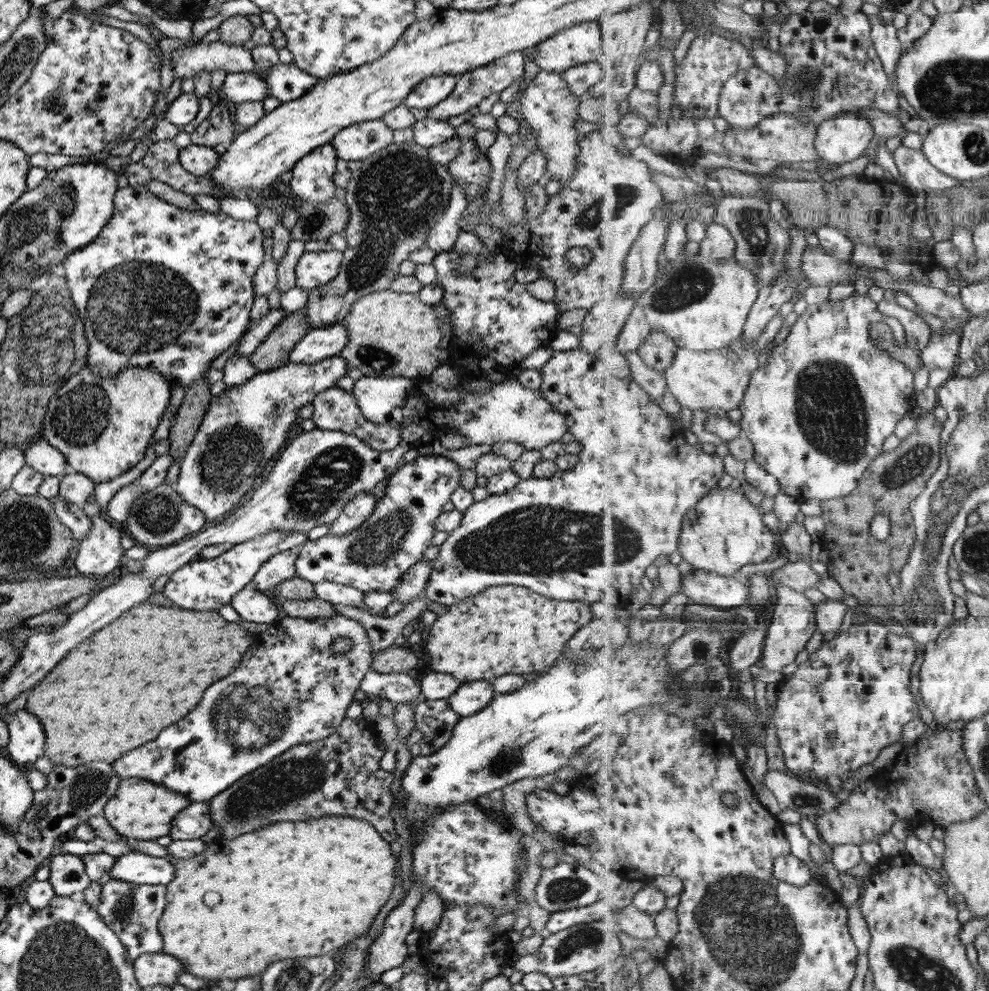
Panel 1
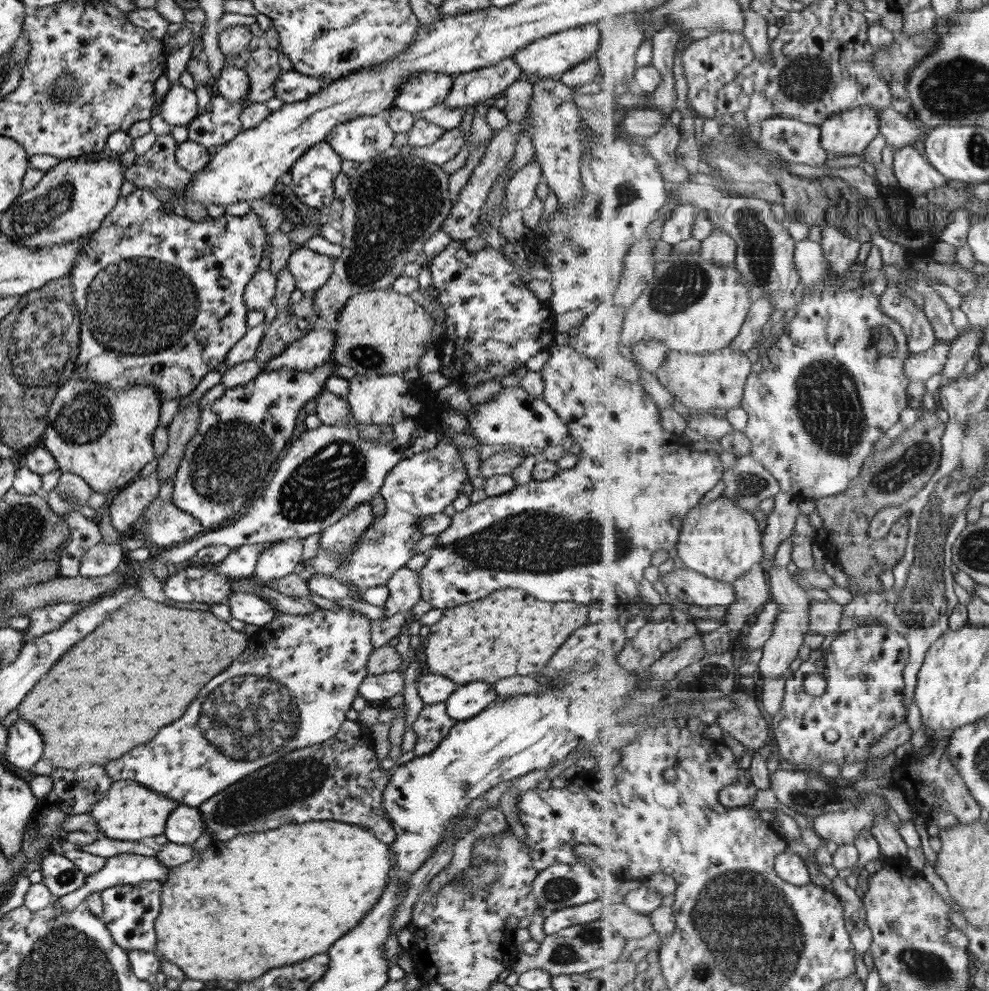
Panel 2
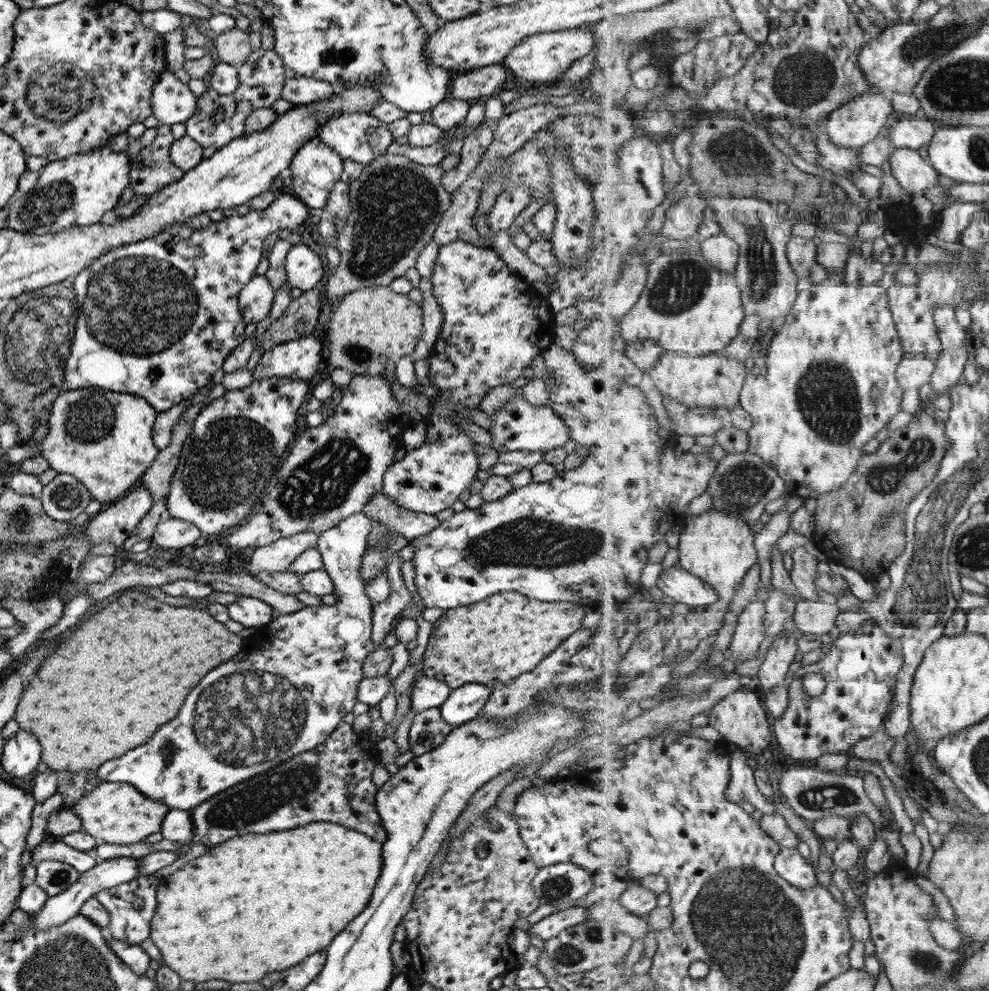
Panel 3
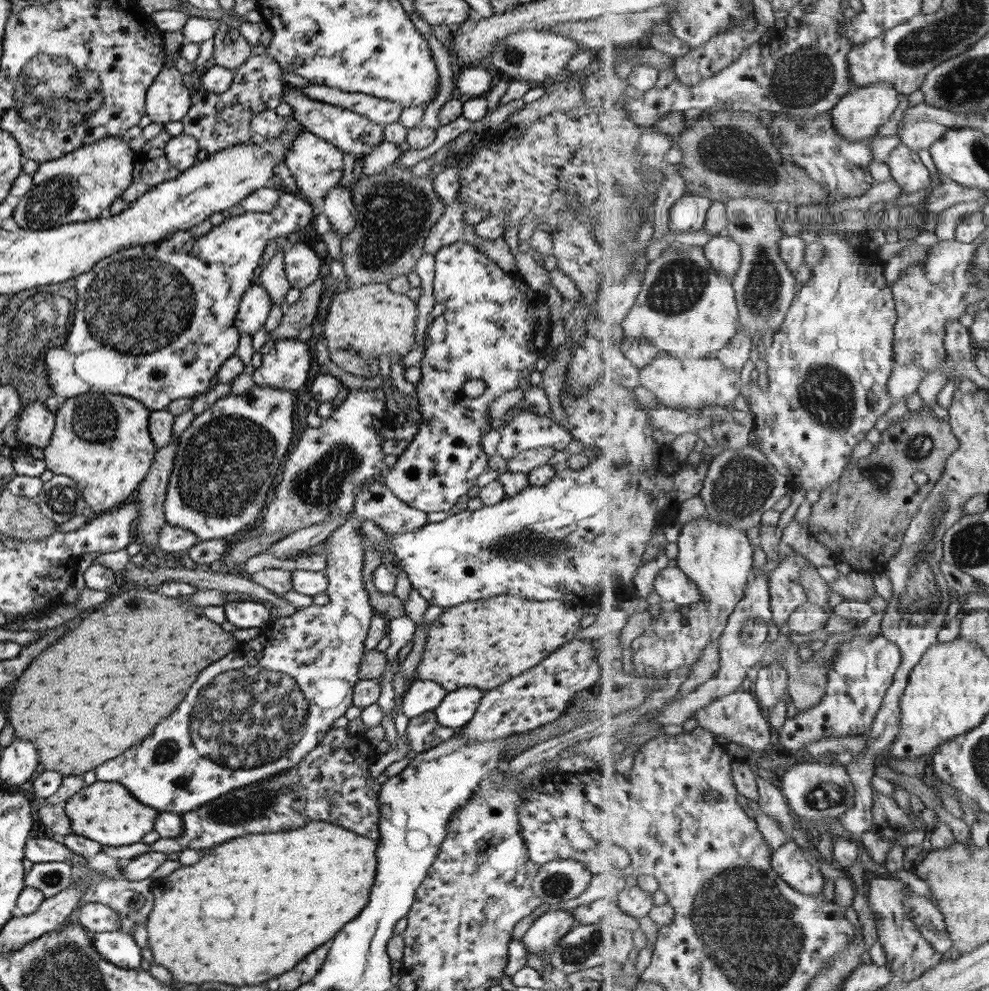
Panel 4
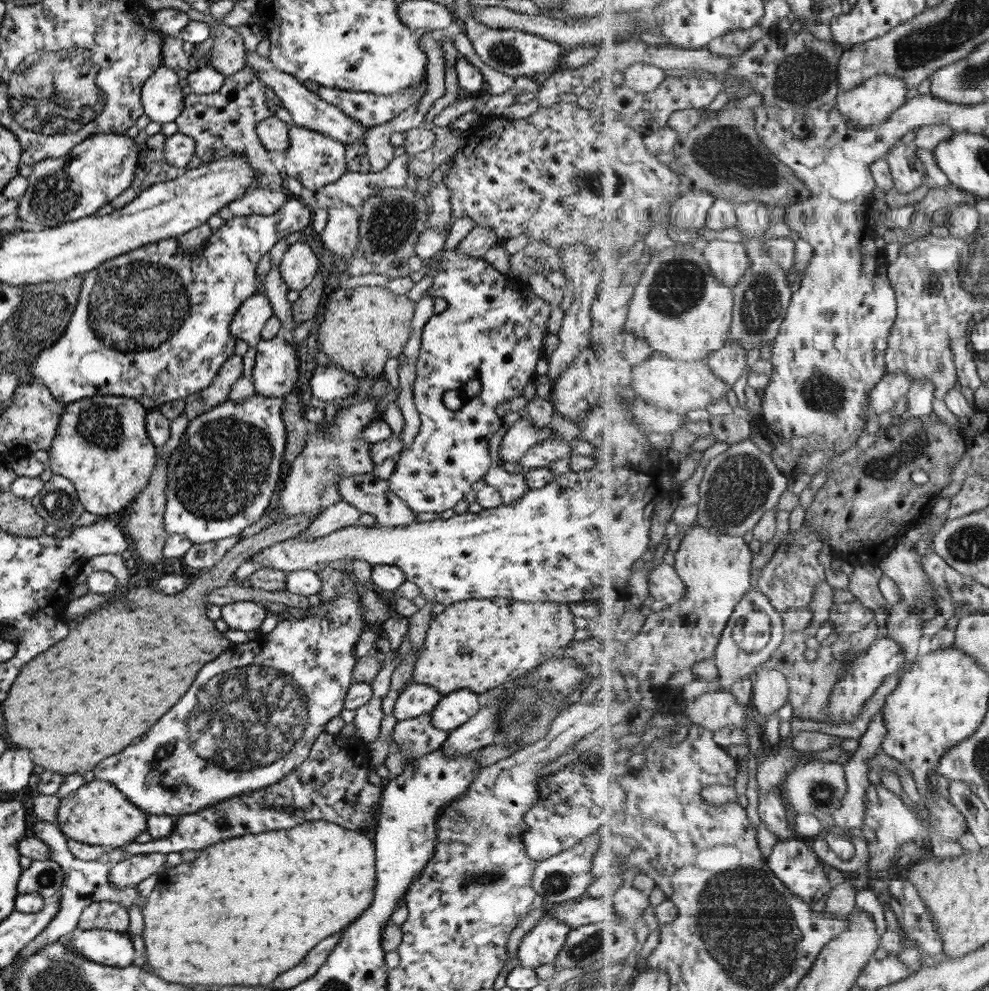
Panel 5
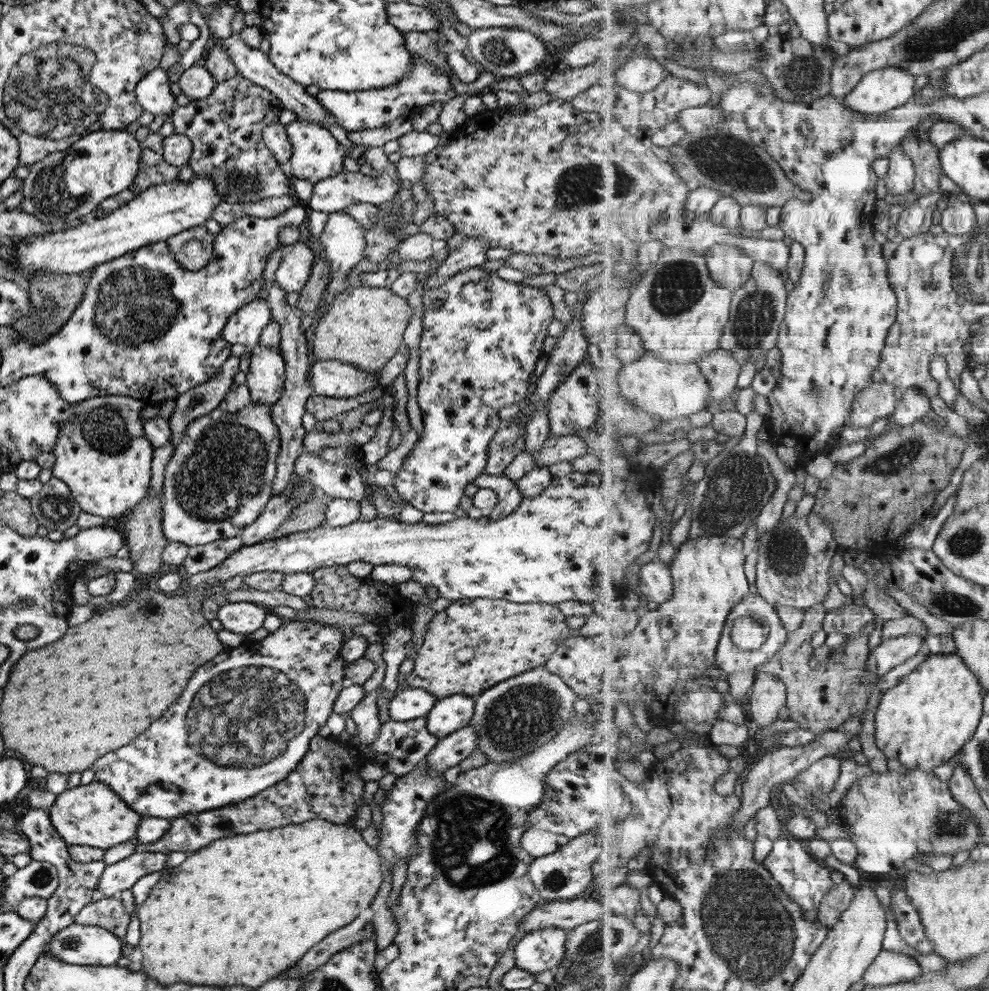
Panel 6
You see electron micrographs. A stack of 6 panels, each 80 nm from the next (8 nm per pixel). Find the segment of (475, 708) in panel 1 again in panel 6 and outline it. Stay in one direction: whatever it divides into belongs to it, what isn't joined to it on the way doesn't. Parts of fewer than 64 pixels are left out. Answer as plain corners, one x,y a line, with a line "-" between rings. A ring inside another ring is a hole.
453,694
435,701
425,717
425,728
436,738
443,738
468,724
473,712
471,696

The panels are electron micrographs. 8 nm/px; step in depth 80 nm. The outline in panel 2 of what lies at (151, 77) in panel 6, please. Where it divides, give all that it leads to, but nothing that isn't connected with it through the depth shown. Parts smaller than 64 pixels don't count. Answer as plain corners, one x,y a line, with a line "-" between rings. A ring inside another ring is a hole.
170,83
169,90
161,98
158,115
170,126
186,126
197,115
194,92
179,83

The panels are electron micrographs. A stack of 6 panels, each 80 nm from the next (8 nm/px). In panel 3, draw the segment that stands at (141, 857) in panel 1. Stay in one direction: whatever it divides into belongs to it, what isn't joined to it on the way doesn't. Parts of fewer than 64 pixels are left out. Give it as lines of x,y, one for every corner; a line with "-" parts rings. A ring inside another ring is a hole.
125,856
107,859
99,865
93,866
93,868
90,868
88,871
80,873
73,884
70,884
65,890
59,892
59,894
48,897
43,903
41,910
32,914
32,928
45,930
46,928
51,928
56,924
69,920
69,918
78,914
85,899
88,899
104,888
114,887
119,883
129,882
135,877
143,875
138,874
138,870
136,870
137,867
137,858
127,858

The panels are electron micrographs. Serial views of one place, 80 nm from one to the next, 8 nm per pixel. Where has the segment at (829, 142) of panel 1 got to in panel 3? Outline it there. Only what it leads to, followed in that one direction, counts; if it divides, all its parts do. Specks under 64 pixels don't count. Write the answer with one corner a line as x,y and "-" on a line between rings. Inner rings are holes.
867,92
862,98
853,100
851,104
845,104
838,111
834,111
824,121
826,132
829,134
831,142
838,145
839,148
849,148
851,150
860,150
865,144
871,142
881,128
887,125
887,122
893,117
894,105
883,92

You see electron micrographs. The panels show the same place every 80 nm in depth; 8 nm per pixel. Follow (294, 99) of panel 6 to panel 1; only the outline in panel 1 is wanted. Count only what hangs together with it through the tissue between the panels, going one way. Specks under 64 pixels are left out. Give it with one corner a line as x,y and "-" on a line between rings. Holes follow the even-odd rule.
367,120
337,132
330,146
341,160
365,160
392,142
392,130
380,120

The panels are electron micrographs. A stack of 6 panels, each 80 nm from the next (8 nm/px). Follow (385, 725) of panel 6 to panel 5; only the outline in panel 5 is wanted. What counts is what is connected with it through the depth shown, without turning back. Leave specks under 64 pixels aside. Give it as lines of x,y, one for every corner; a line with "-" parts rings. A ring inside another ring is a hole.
428,712
421,716
397,721
393,726
390,734
400,748
404,764
428,752
433,752
448,737
448,731
439,730
430,722

